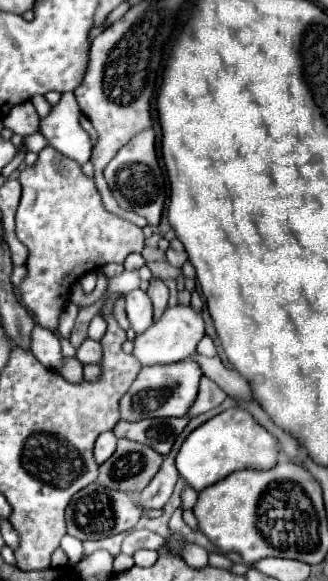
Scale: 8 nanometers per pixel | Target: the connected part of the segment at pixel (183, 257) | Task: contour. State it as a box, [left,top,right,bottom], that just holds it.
[167,238,187,268]

